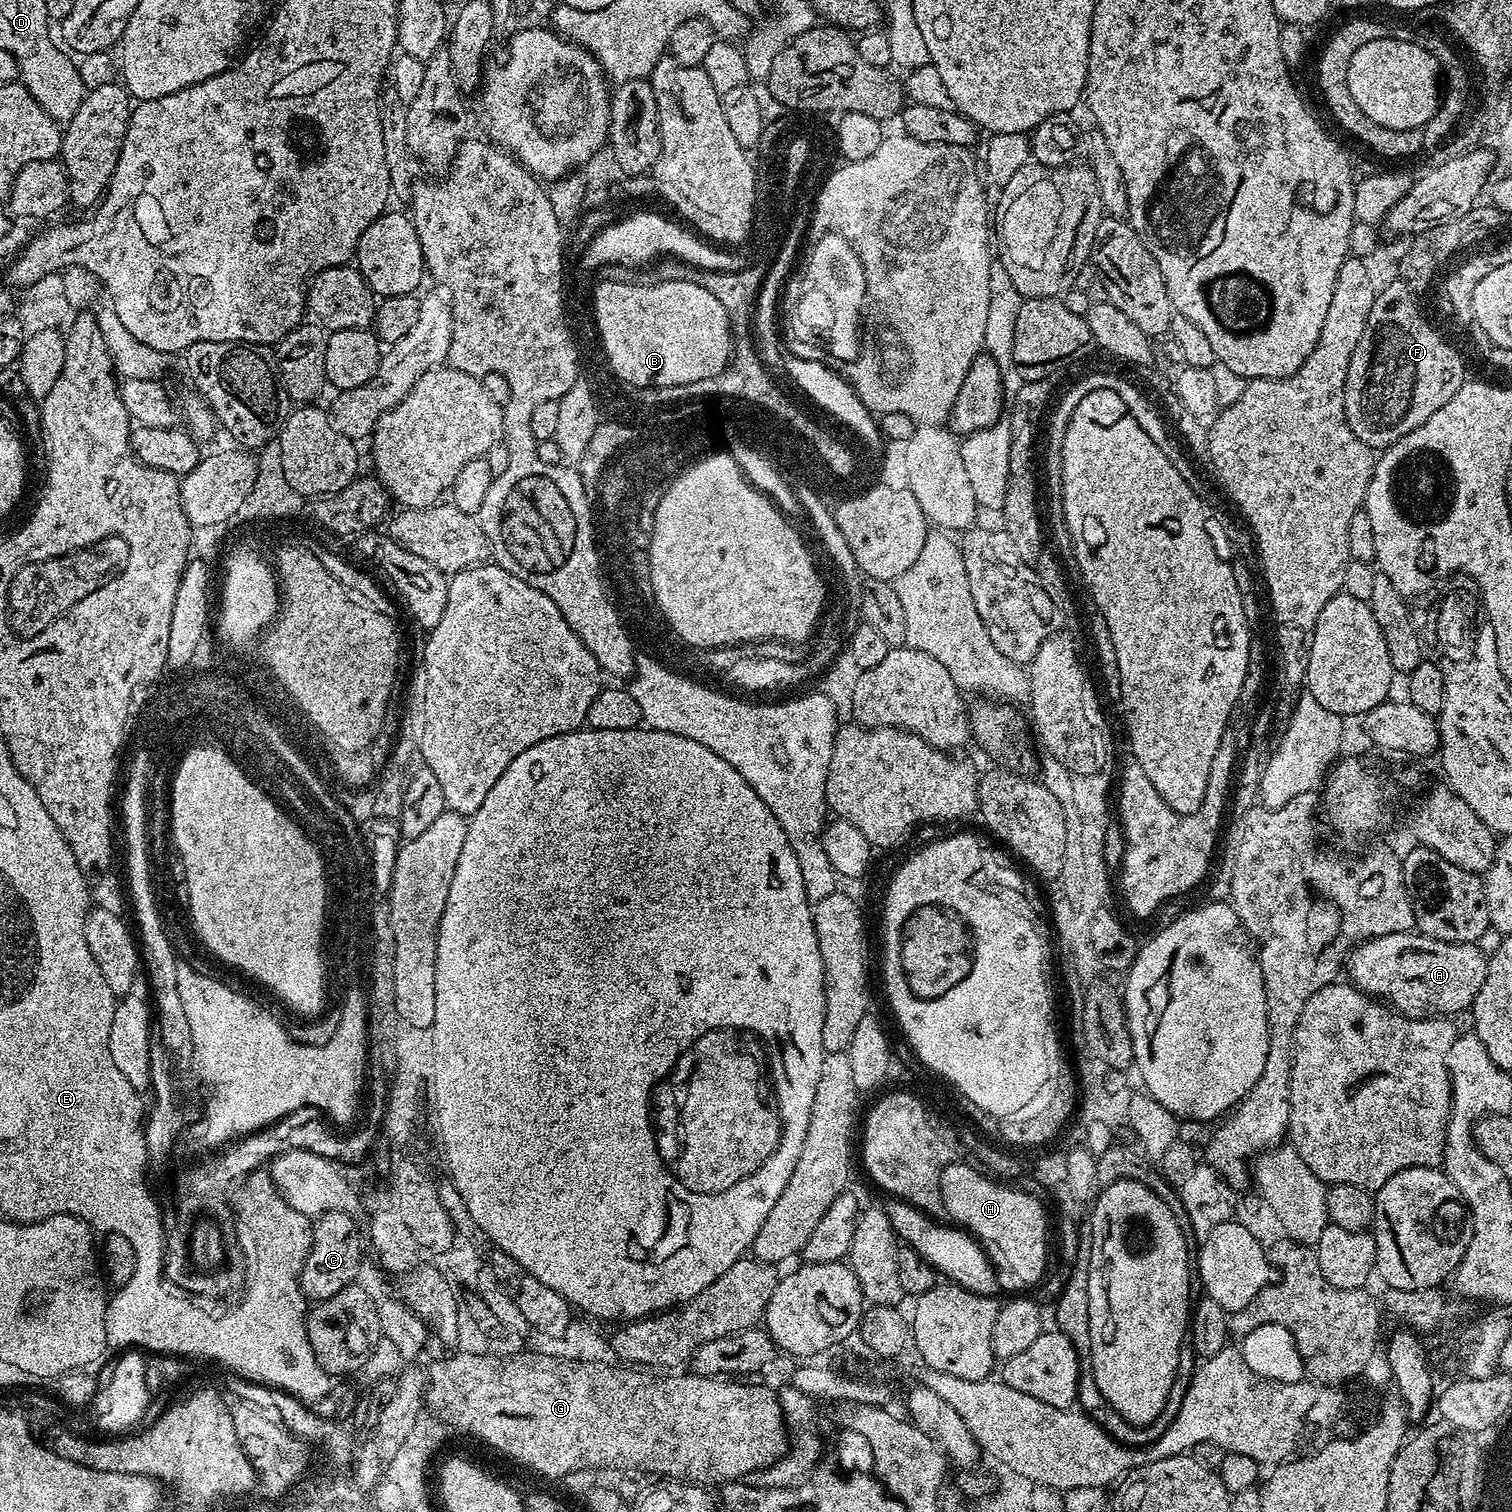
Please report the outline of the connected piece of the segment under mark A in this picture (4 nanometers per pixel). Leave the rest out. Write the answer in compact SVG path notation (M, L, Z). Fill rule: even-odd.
M1412 932L1402 934L1386 934L1382 938L1365 940L1357 944L1348 954L1346 976L1353 986L1367 996L1374 996L1381 1002L1387 1002L1396 1011L1415 1020L1429 1018L1451 1018L1456 1013L1472 1007L1478 990L1482 990L1482 982L1486 982L1488 957L1483 956L1475 944L1455 944L1441 940L1425 939L1421 948L1412 948Z

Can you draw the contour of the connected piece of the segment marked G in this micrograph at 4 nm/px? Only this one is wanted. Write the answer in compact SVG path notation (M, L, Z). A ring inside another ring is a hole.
M463 1350L463 1352L456 1352L453 1356L448 1356L445 1360L440 1360L437 1362L433 1368L427 1373L427 1389L426 1389L426 1404L427 1407L433 1408L438 1415L444 1420L449 1420L456 1428L461 1428L464 1432L469 1432L472 1436L481 1436L490 1447L496 1452L501 1452L504 1456L509 1456L512 1460L517 1460L520 1464L525 1464L528 1468L533 1468L536 1472L541 1472L544 1476L555 1476L555 1478L561 1478L566 1474L570 1474L571 1471L576 1470L586 1470L587 1468L602 1470L602 1468L633 1468L633 1473L639 1474L638 1472L653 1472L654 1475L660 1476L656 1478L667 1478L672 1482L687 1482L692 1486L719 1486L722 1484L727 1484L729 1482L740 1482L745 1479L745 1477L752 1471L758 1471L761 1468L765 1468L768 1465L775 1463L780 1456L784 1455L790 1445L790 1432L786 1427L785 1414L781 1408L780 1399L777 1393L771 1388L768 1389L764 1384L748 1384L752 1382L741 1382L736 1378L717 1378L715 1376L697 1376L695 1374L687 1374L688 1376L676 1376L680 1374L653 1374L648 1370L637 1370L632 1366L619 1366L620 1368L611 1368L607 1362L597 1362L588 1360L566 1360L562 1357L552 1357L546 1354L531 1352L529 1350L523 1350L518 1353L514 1353L512 1356L492 1356L485 1355L480 1356L469 1350Z

